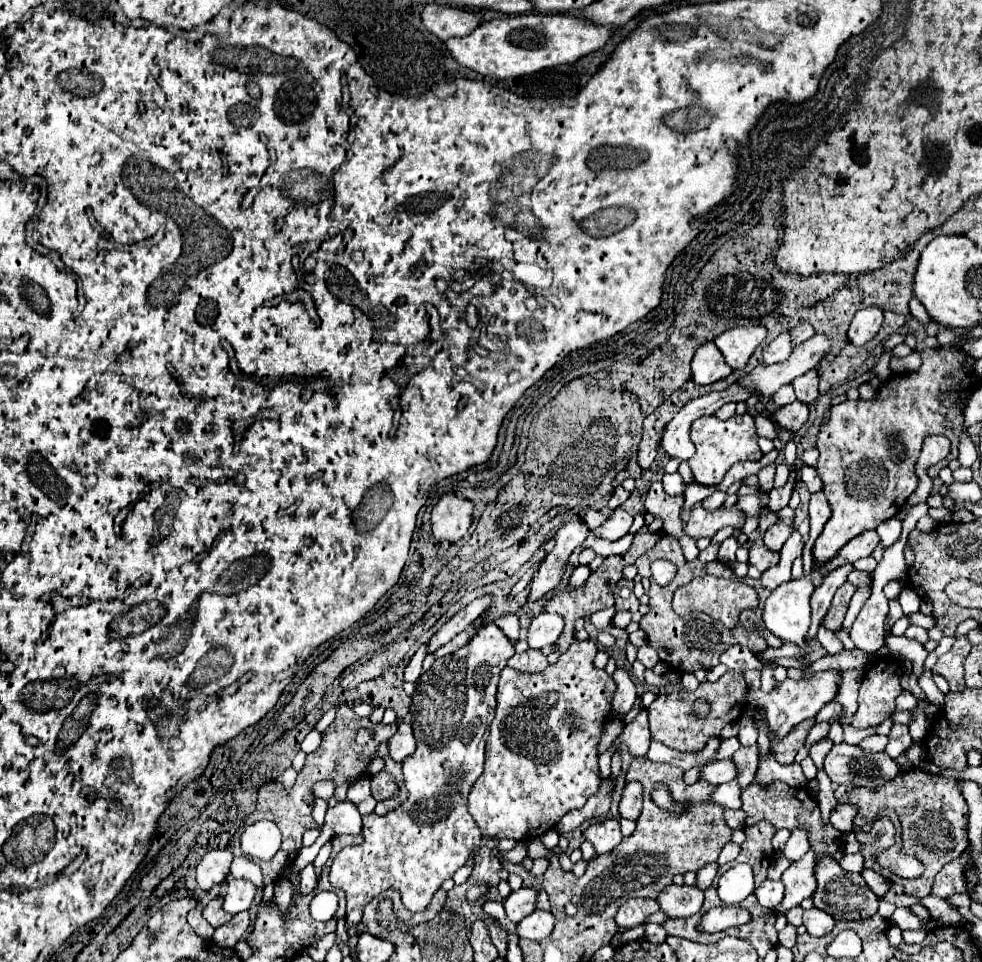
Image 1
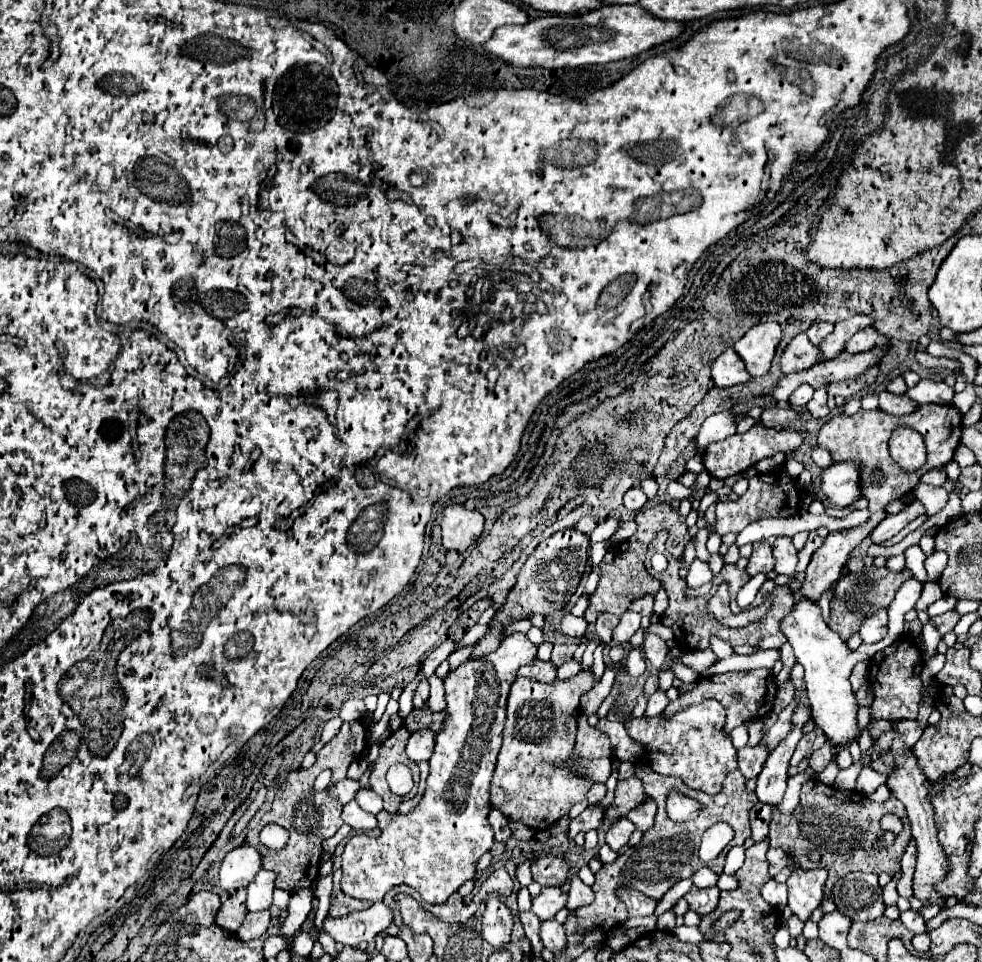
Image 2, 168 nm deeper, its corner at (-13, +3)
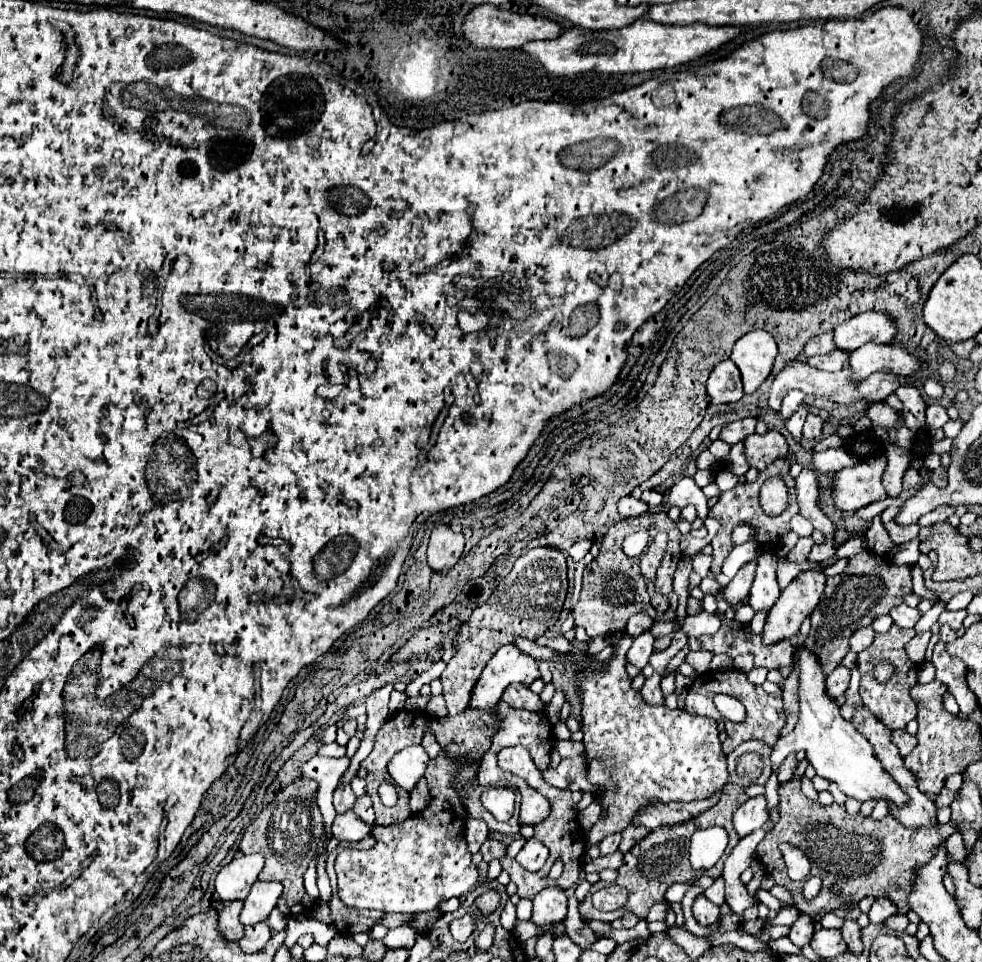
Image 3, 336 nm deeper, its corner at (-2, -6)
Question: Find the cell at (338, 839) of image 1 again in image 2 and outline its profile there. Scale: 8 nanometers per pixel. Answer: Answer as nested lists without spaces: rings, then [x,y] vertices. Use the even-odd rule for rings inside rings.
[[[339,844],[333,852],[333,898],[331,898],[331,910],[329,910],[329,914],[333,914],[333,916],[345,916],[349,912],[365,910],[371,906],[371,902],[355,900],[355,898],[349,898],[343,894],[340,886],[342,878],[341,854],[343,854],[343,844]]]

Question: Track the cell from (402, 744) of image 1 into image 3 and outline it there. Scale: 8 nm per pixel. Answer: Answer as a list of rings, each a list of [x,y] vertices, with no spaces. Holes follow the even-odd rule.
[[[412,745],[392,757],[392,761],[388,763],[388,773],[400,787],[404,787],[406,791],[412,791],[418,779],[424,775],[426,765],[428,765],[428,755],[424,747]]]

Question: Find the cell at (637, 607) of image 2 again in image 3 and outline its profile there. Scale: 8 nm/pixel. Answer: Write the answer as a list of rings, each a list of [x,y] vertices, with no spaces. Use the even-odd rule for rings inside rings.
[[[636,613],[628,619],[626,623],[626,633],[632,637],[638,637],[644,629],[648,629],[652,625],[652,617],[648,613]]]

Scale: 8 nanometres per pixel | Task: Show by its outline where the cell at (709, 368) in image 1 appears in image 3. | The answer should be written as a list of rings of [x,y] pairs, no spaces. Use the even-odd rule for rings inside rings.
[[[724,359],[722,363],[718,363],[710,377],[708,377],[708,395],[712,403],[734,403],[738,401],[744,393],[742,393],[742,381],[740,381],[740,371],[734,365],[734,361]]]

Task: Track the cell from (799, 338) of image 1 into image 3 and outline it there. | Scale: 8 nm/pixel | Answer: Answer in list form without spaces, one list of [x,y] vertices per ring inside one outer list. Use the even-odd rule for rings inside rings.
[[[822,333],[814,339],[810,339],[804,347],[804,355],[806,357],[814,357],[814,355],[824,355],[824,353],[830,353],[834,347],[834,341],[832,341],[832,333]]]

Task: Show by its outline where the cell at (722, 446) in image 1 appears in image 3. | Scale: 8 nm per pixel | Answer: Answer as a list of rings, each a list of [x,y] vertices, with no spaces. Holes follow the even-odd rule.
[[[768,431],[764,435],[754,433],[744,439],[744,455],[750,467],[762,471],[776,459],[788,457],[788,443],[778,431]]]

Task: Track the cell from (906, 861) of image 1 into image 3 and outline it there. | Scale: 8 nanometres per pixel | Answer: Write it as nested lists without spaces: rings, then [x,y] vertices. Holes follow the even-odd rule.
[[[792,781],[784,789],[782,799],[782,815],[778,827],[774,827],[770,835],[762,839],[762,843],[758,845],[758,857],[764,863],[766,873],[770,873],[776,883],[788,887],[794,897],[794,906],[806,915],[830,913],[840,905],[840,901],[830,893],[832,883],[840,885],[842,899],[860,901],[866,895],[888,897],[898,905],[900,913],[910,911],[906,899],[910,893],[914,869],[926,863],[934,855],[934,849],[942,843],[942,839],[948,839],[948,835],[956,831],[954,823],[940,825],[938,829],[908,829],[900,825],[892,815],[886,815],[882,821],[874,821],[872,817],[864,817],[862,813],[850,817],[846,813],[846,807],[842,805],[834,803],[830,807],[822,807],[818,801],[806,799],[800,791],[800,781]],[[782,843],[794,843],[794,847],[802,847],[812,863],[810,875],[822,877],[822,891],[814,899],[806,901],[802,895],[803,885],[788,877],[786,863],[780,853]]]

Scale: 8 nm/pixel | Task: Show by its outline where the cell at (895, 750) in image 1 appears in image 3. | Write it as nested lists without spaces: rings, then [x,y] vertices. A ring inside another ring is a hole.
[[[904,729],[902,731],[892,731],[892,741],[898,745],[902,757],[906,757],[916,747],[916,737],[908,735]]]

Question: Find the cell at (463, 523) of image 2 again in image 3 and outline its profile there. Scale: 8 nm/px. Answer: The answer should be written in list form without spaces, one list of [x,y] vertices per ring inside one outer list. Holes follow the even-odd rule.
[[[438,525],[430,533],[428,565],[434,571],[454,567],[464,551],[464,543],[466,543],[466,539],[462,533],[454,533],[448,525]]]

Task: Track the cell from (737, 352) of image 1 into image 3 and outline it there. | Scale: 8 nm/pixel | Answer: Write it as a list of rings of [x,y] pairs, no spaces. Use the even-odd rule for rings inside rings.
[[[750,331],[740,337],[732,349],[730,359],[740,369],[744,393],[754,393],[770,375],[774,357],[778,353],[776,341],[768,331]]]

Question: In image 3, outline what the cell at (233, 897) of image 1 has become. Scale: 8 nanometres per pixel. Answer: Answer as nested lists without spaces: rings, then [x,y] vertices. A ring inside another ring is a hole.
[[[256,881],[250,889],[250,895],[244,901],[240,923],[242,925],[254,925],[260,921],[266,921],[270,911],[276,907],[278,897],[282,895],[282,883],[278,881]]]

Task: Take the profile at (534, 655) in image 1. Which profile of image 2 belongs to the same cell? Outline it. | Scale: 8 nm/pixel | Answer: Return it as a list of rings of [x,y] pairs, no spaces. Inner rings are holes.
[[[535,660],[529,666],[521,666],[521,670],[517,672],[517,676],[533,678],[537,682],[553,682],[555,674],[557,674],[557,670],[553,668],[553,664],[551,662],[541,662],[541,660]]]

